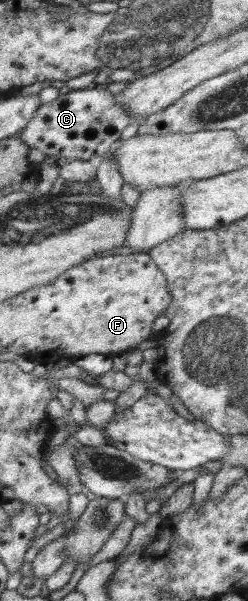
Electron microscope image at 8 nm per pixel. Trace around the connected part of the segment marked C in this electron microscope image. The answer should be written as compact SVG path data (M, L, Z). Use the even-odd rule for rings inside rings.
M90 86L66 94L59 93L51 102L41 104L36 115L16 137L30 149L40 149L45 155L88 161L97 155L108 155L122 139L120 135L129 123L129 113L115 100L115 94L104 87Z

